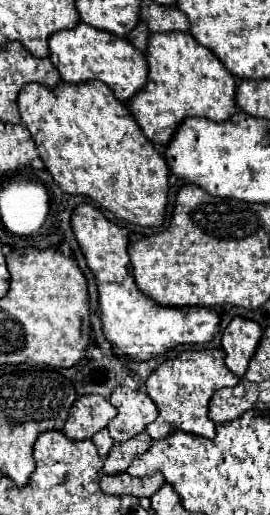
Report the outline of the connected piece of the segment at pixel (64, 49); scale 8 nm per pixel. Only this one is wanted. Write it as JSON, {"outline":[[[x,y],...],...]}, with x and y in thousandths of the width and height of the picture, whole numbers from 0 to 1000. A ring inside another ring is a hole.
{"outline":[[[285,45],[278,56],[211,60],[181,72],[181,115],[204,134],[226,142],[226,153],[248,161],[300,157],[381,157],[426,181],[426,188],[470,200],[522,165],[537,165],[544,126],[537,107],[500,95],[463,72],[426,72],[404,60],[359,60],[337,49]]]}

